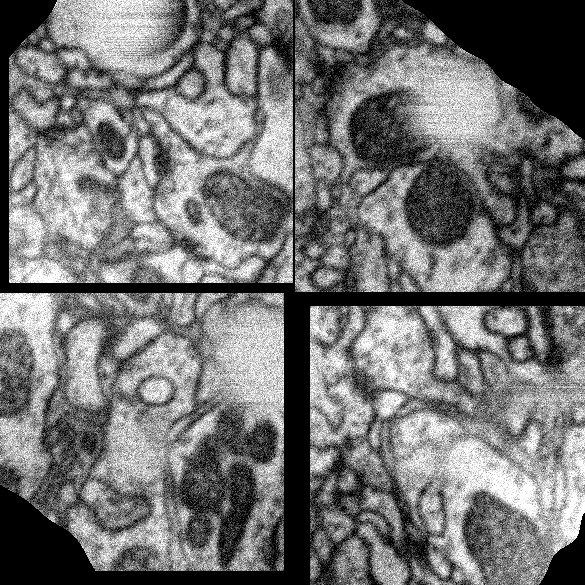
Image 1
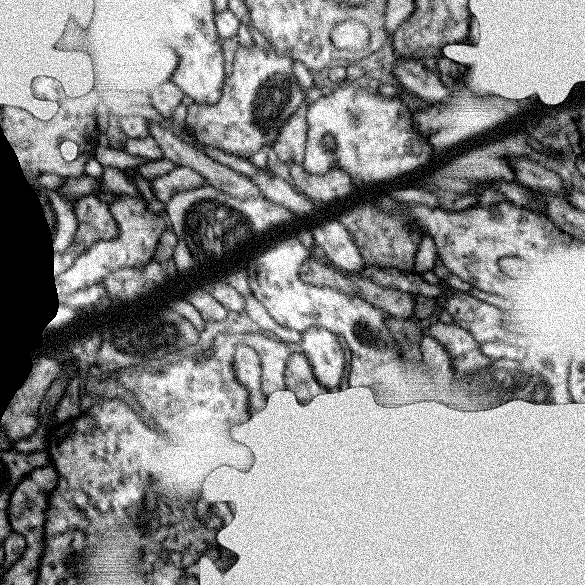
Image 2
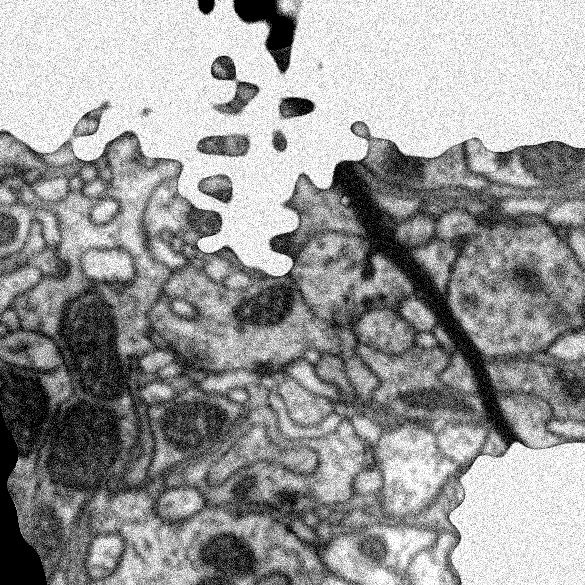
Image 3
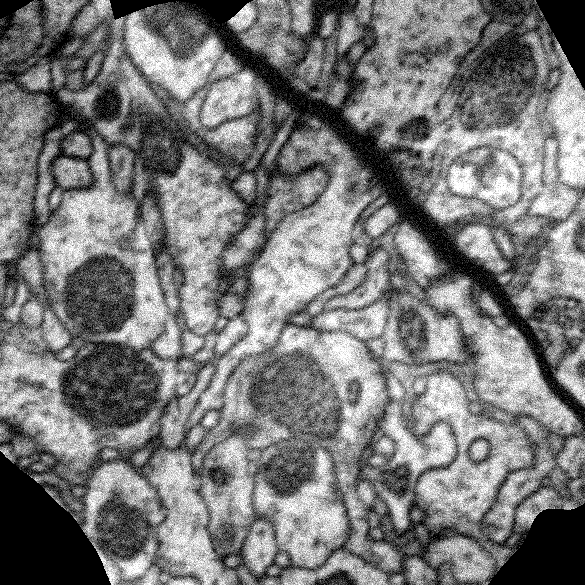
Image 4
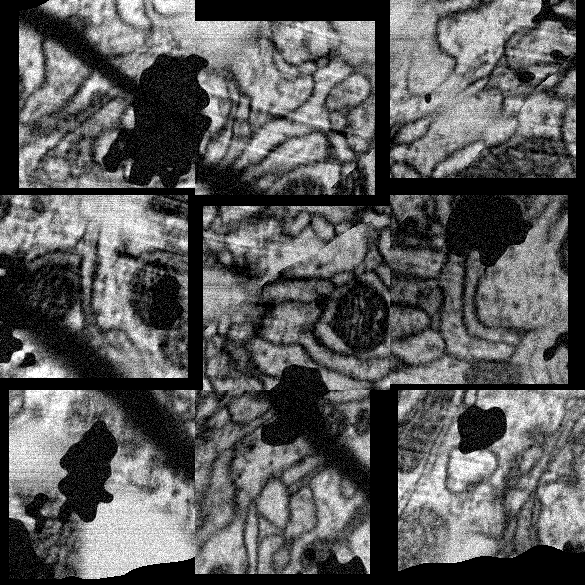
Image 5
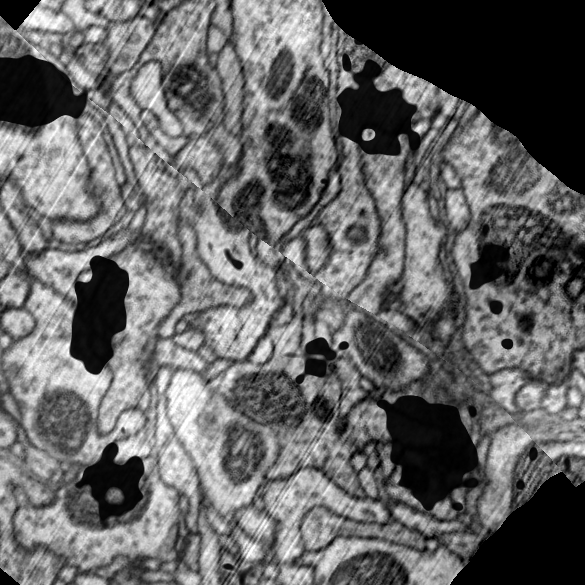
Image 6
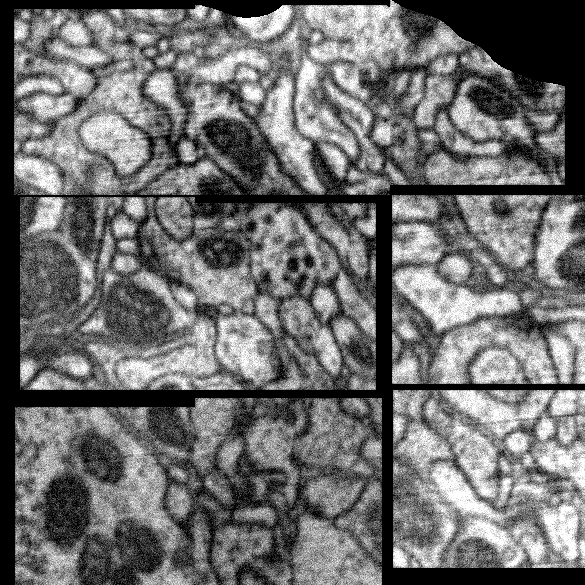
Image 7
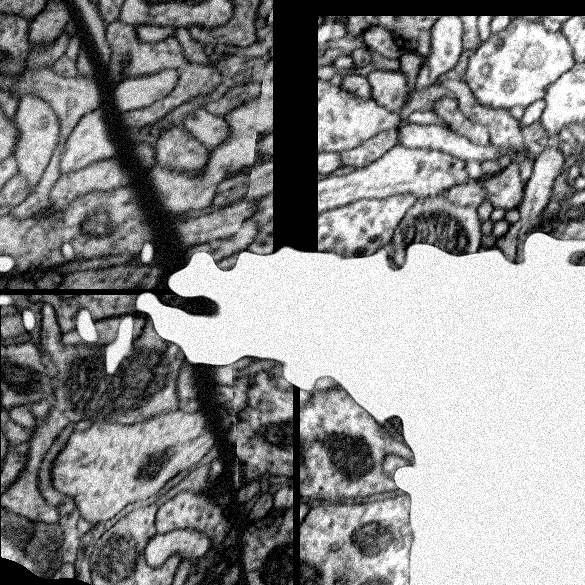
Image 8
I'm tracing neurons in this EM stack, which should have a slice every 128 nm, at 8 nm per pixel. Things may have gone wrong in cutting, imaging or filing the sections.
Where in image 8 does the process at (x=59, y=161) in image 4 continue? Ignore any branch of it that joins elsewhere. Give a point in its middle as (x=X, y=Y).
(x=174, y=149)

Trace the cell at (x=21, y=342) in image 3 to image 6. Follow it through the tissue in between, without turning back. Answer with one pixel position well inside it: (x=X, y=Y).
(x=286, y=501)

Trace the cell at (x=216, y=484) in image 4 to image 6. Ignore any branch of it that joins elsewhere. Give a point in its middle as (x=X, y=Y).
(x=204, y=422)

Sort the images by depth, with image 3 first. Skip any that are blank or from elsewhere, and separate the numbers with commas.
3, 7, 8, 5, 2, 6, 1, 4

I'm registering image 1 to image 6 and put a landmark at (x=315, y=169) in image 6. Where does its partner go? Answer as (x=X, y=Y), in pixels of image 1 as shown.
(x=194, y=455)

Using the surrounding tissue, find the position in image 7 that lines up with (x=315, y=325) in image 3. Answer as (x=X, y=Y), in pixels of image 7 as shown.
(x=241, y=288)

